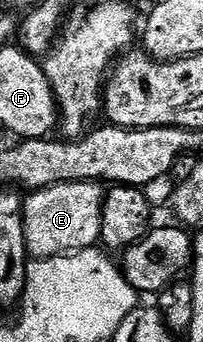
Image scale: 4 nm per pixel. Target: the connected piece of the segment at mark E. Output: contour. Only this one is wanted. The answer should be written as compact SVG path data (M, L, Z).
M58 182L24 198L24 236L31 259L60 258L75 250L99 245L102 236L102 205L106 195L97 182Z

